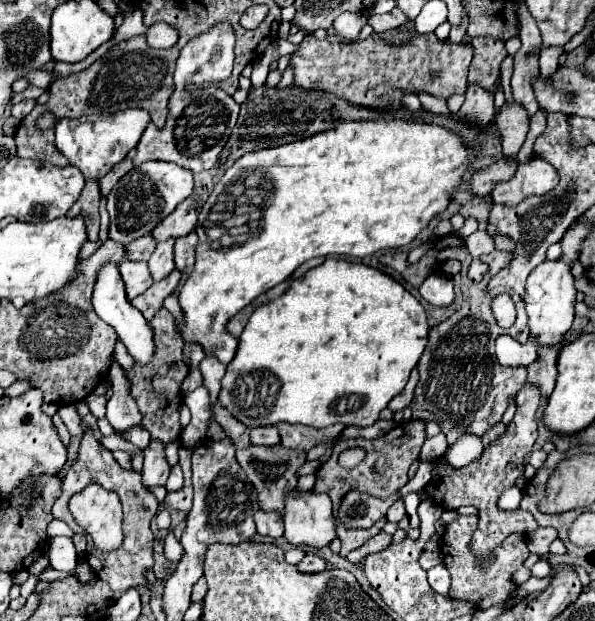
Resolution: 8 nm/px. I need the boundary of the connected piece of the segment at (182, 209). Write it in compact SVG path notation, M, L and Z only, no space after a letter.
M185 200L177 206L177 210L173 210L165 220L161 220L161 224L157 224L151 232L151 236L157 242L169 240L169 238L181 238L187 236L189 232L195 230L197 224L197 210L193 200Z

